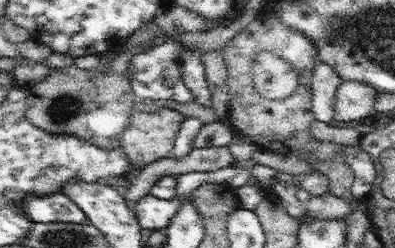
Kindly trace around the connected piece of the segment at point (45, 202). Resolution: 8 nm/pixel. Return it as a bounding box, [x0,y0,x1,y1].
[21,192,87,223]

